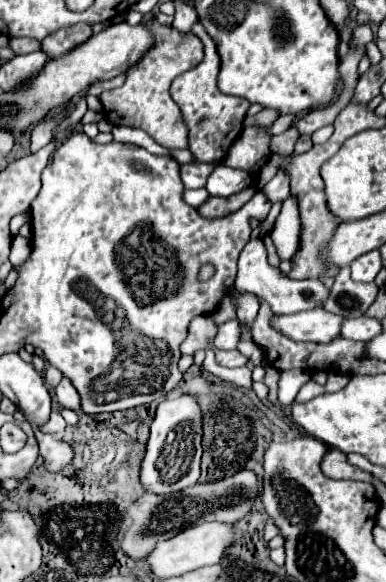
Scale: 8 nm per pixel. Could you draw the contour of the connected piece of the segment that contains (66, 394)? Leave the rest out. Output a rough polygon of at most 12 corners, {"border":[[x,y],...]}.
{"border":[[62,379],[56,395],[62,407],[80,411],[80,395],[70,379]]}

